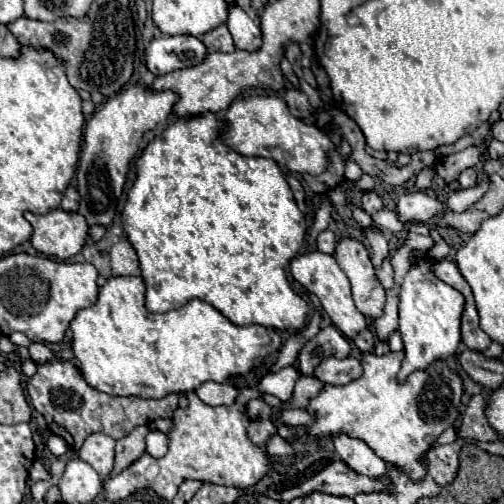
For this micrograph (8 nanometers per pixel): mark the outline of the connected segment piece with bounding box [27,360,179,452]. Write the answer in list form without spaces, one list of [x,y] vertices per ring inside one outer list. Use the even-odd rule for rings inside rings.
[[[67,360],[39,364],[37,372],[27,382],[27,392],[29,392],[31,404],[35,406],[37,412],[41,412],[45,416],[47,422],[51,422],[57,428],[57,432],[65,430],[71,436],[69,446],[75,452],[81,448],[83,440],[89,434],[101,432],[101,434],[111,436],[113,440],[119,440],[119,438],[127,436],[139,424],[151,424],[157,418],[171,418],[173,412],[177,410],[177,400],[179,400],[179,394],[169,394],[159,400],[103,394],[103,392],[91,388],[83,380],[79,368]]]

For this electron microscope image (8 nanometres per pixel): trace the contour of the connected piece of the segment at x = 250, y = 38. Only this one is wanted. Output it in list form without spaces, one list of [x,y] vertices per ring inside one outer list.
[[[231,8],[229,12],[229,20],[227,20],[229,32],[235,40],[235,46],[239,50],[259,50],[261,46],[261,28],[255,24],[253,18],[249,18],[249,14],[243,8]]]

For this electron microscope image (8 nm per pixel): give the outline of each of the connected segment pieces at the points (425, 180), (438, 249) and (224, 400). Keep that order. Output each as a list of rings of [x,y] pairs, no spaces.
[[[425,168],[425,172],[419,172],[415,178],[415,188],[417,190],[427,190],[433,180],[433,168]]]
[[[430,228],[429,233],[433,240],[435,240],[435,244],[433,244],[431,250],[427,252],[427,256],[429,256],[429,260],[439,262],[439,260],[443,260],[443,258],[449,254],[449,246],[447,246],[447,242],[439,236],[439,233],[435,228]]]
[[[205,382],[201,384],[195,394],[201,398],[207,406],[231,405],[237,398],[237,388],[231,384],[217,384],[217,382]]]

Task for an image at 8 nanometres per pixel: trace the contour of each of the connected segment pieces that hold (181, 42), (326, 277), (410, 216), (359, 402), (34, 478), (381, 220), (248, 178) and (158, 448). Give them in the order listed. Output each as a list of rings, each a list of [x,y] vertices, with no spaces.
[[[189,34],[183,36],[163,36],[155,38],[147,48],[147,68],[155,76],[169,74],[179,68],[191,68],[203,62],[207,56],[207,46]]]
[[[315,250],[315,252],[309,252],[309,254],[297,256],[297,258],[291,260],[291,274],[293,274],[293,278],[297,282],[301,282],[309,292],[313,292],[319,298],[323,310],[329,314],[329,318],[333,320],[333,324],[343,334],[347,334],[347,338],[353,338],[355,334],[359,334],[361,330],[367,328],[365,316],[353,304],[349,280],[345,276],[345,272],[339,268],[339,264],[337,264],[337,260],[335,260],[333,254],[323,254],[319,250]]]
[[[429,192],[405,194],[403,198],[399,198],[399,204],[397,204],[397,216],[401,222],[407,222],[407,220],[429,222],[443,210],[445,210],[445,204]]]
[[[403,352],[399,354],[385,354],[385,356],[375,356],[375,354],[365,354],[361,358],[363,374],[349,384],[343,386],[323,386],[323,390],[309,400],[305,410],[313,416],[313,422],[307,424],[307,434],[313,438],[323,438],[323,436],[337,436],[337,434],[347,434],[351,438],[363,440],[381,460],[387,464],[399,468],[405,472],[411,480],[419,482],[427,474],[427,464],[425,464],[425,452],[435,444],[439,434],[447,430],[449,426],[455,424],[459,418],[459,408],[461,408],[461,396],[463,396],[463,384],[459,374],[451,372],[447,362],[439,360],[433,362],[427,370],[417,370],[413,372],[405,384],[397,384],[395,376],[401,368]]]
[[[35,462],[35,464],[31,466],[29,486],[35,484],[35,482],[39,482],[39,480],[49,480],[49,478],[51,478],[51,472],[49,472],[49,468],[45,468],[41,462]]]
[[[386,208],[374,214],[372,220],[376,225],[387,228],[394,233],[398,233],[404,229],[404,224],[398,220],[395,212],[389,211]]]
[[[207,112],[207,114],[201,114],[201,116],[177,118],[163,130],[161,136],[157,136],[153,142],[149,142],[149,146],[143,150],[141,158],[137,160],[137,180],[135,180],[133,188],[129,190],[127,204],[125,204],[125,210],[123,210],[121,218],[123,218],[123,230],[125,230],[129,242],[133,244],[133,248],[137,250],[137,256],[139,256],[139,266],[141,266],[143,280],[145,280],[145,286],[147,286],[145,306],[149,308],[149,312],[169,312],[169,310],[185,306],[191,298],[199,298],[199,300],[205,300],[211,306],[215,306],[233,324],[261,324],[265,328],[277,328],[277,330],[303,328],[305,318],[307,318],[307,302],[299,294],[293,292],[293,288],[287,280],[285,268],[287,268],[289,260],[297,254],[297,250],[301,248],[301,244],[305,240],[305,232],[307,232],[305,216],[297,208],[293,192],[291,192],[285,176],[281,174],[279,166],[269,158],[241,156],[239,152],[235,152],[233,148],[223,144],[219,138],[221,138],[225,128],[227,128],[225,120],[221,120],[213,112]]]
[[[151,430],[151,432],[147,434],[147,438],[145,438],[145,444],[147,444],[147,452],[149,452],[151,456],[161,458],[161,456],[165,456],[165,452],[167,452],[169,440],[167,440],[167,436],[165,436],[163,432]]]

